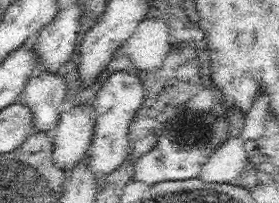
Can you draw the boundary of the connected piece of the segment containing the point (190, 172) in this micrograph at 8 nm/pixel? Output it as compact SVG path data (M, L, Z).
M182 107L165 124L157 146L135 162L134 174L128 180L153 186L162 181L200 178L203 164L209 160L209 156L215 152L215 149L221 148L229 138L227 134L229 124L219 116L213 116L211 112L212 110L207 110L203 114L195 114L186 110L186 107Z

